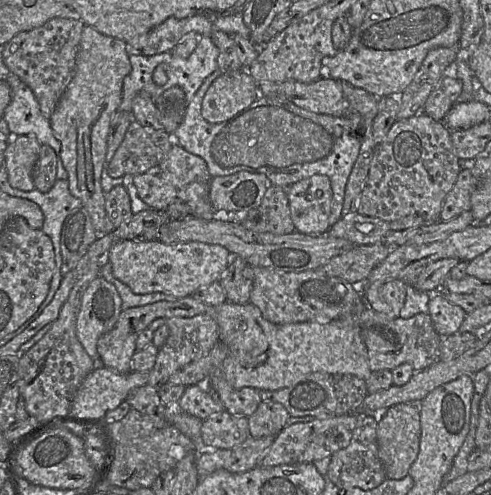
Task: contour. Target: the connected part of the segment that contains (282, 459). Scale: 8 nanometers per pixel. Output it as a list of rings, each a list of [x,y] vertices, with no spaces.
[[[351,413],[326,419],[315,418],[307,423],[295,423],[286,426],[275,436],[270,449],[258,466],[274,467],[278,465],[313,463],[323,458],[331,457],[332,454],[349,445],[353,431],[361,416],[363,415]]]

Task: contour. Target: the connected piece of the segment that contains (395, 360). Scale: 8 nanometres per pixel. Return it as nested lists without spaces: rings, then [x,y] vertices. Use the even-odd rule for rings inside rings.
[[[248,265],[243,274],[252,281],[249,303],[257,307],[271,323],[335,320],[356,322],[367,348],[368,364],[372,372],[392,371],[403,363],[410,364],[415,372],[422,371],[439,360],[442,338],[435,330],[428,313],[419,313],[411,318],[390,318],[366,304],[358,286],[344,279],[328,276],[317,269],[295,273]]]

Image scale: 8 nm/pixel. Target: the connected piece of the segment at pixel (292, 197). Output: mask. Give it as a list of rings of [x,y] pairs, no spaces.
[[[313,175],[287,190],[290,216],[295,229],[307,235],[324,235],[332,211],[333,191],[325,175]]]

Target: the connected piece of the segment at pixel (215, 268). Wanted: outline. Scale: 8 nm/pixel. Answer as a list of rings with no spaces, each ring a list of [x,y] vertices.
[[[125,240],[109,251],[113,276],[135,294],[161,292],[176,298],[190,296],[199,288],[218,282],[225,274],[231,253],[221,245],[201,242],[165,244],[159,240],[138,242]]]

